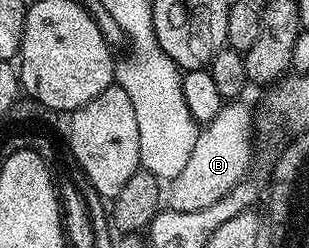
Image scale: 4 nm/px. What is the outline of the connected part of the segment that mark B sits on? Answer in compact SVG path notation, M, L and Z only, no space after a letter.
M243 101L224 102L221 113L217 113L217 117L213 117L213 121L200 130L197 145L193 145L193 153L189 153L185 169L181 169L181 173L170 180L170 210L200 211L221 201L221 197L241 183L248 160L247 135L252 127L251 111Z

